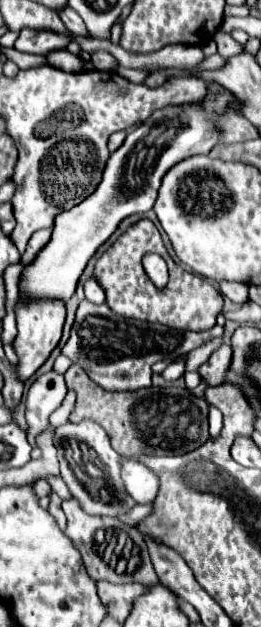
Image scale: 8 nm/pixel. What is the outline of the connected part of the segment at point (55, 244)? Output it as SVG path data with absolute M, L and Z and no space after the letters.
M208 81L208 95L194 105L162 107L156 109L146 123L128 133L120 149L116 149L104 169L104 179L98 189L70 211L60 213L54 219L54 233L50 243L38 253L36 261L22 273L20 293L22 297L50 297L68 301L76 291L76 283L96 253L96 249L116 231L118 223L134 213L146 213L154 207L160 181L164 173L178 161L192 155L208 155L220 141L216 121L232 107L242 113L242 105L234 101L232 93L226 93L222 85Z

